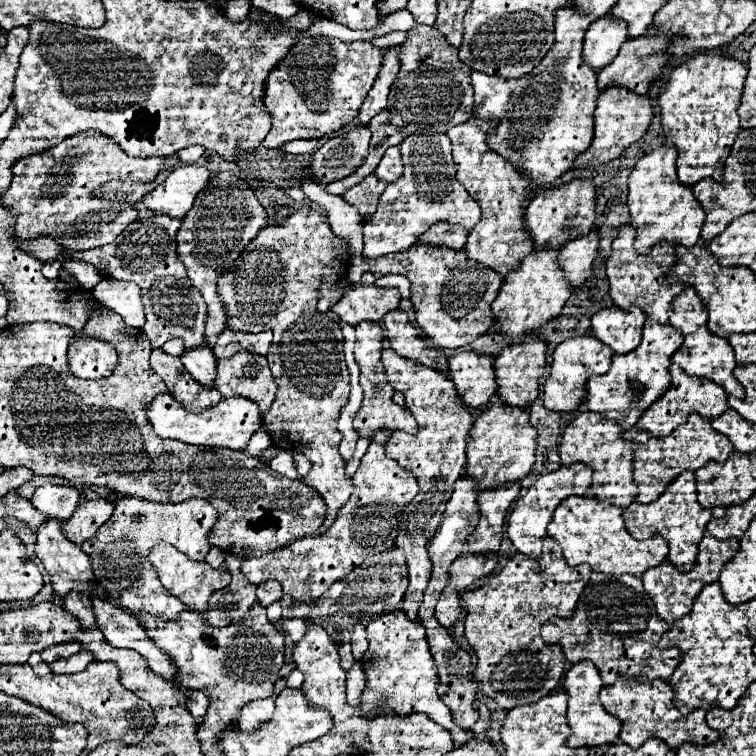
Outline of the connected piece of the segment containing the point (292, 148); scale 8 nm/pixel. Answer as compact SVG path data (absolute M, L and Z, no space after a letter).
M311 139L311 141L293 141L293 143L285 143L285 147L281 147L283 155L307 155L313 153L313 149L317 149L325 139Z

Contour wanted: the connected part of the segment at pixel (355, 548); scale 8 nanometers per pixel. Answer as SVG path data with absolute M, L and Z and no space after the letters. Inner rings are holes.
M371 443L353 477L353 485L355 491L349 503L339 511L327 535L303 537L281 551L243 559L241 571L245 571L245 577L255 585L275 579L283 585L283 593L303 603L315 603L335 581L347 577L349 571L359 567L369 555L391 549L399 531L399 517L419 493L417 479L411 471L387 457L381 443Z

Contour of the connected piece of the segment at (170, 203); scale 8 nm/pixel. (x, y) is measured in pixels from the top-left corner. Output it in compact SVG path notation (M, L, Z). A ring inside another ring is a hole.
M183 165L169 173L169 177L143 197L143 205L159 215L183 219L193 207L201 187L213 173L199 165Z

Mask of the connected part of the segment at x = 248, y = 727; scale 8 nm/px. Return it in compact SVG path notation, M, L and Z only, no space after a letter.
M269 697L269 699L245 705L241 709L239 723L237 723L239 731L245 731L245 733L257 731L263 723L273 719L273 709L275 709L275 697Z

